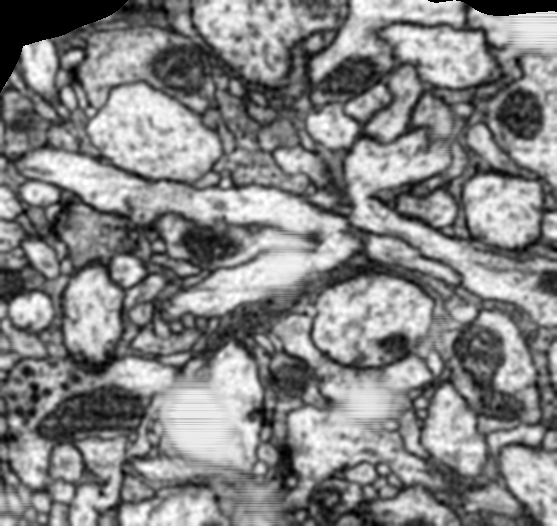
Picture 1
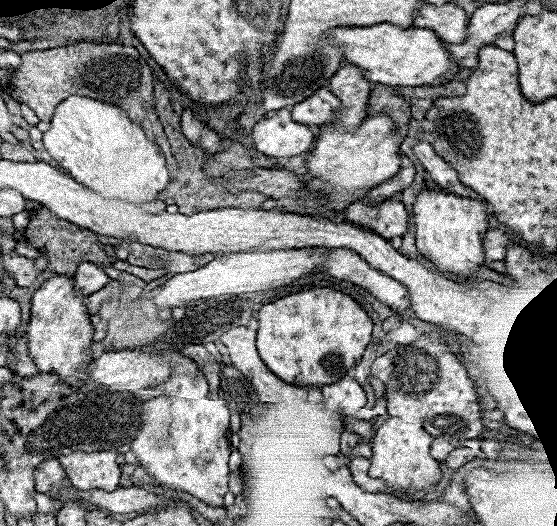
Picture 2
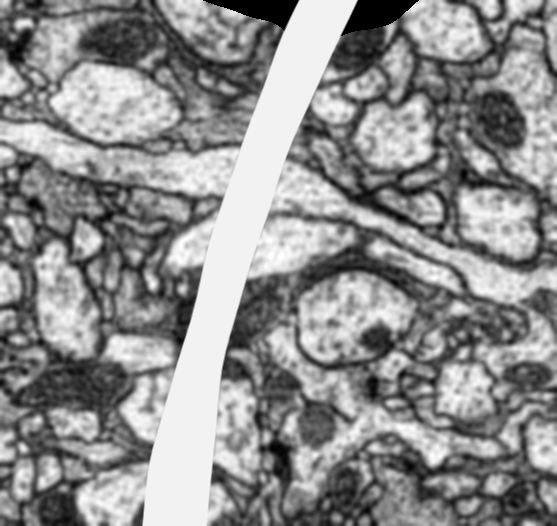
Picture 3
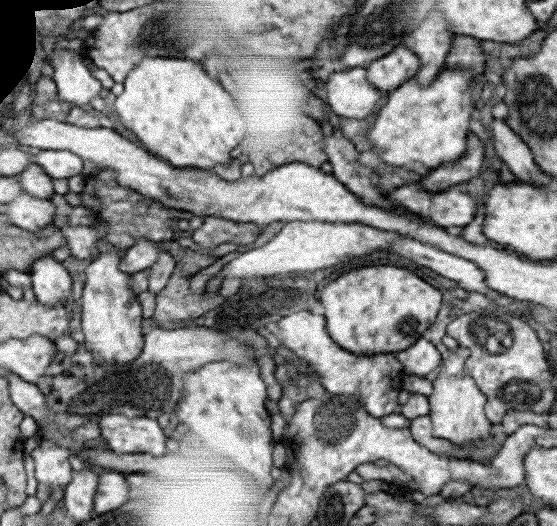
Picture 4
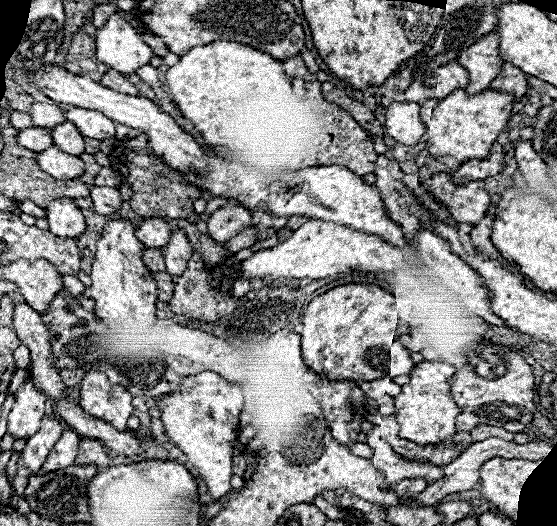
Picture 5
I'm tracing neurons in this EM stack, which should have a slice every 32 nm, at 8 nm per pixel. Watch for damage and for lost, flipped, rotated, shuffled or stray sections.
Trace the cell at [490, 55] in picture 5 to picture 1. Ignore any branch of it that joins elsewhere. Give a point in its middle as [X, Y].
[388, 124]

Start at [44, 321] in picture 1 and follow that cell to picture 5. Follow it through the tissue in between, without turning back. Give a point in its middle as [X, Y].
[66, 222]

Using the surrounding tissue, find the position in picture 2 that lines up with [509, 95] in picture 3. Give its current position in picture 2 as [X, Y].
[475, 116]

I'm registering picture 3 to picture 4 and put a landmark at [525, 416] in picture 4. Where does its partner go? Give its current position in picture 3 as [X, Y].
[532, 394]

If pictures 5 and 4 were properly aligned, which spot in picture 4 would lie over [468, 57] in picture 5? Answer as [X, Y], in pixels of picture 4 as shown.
[415, 39]

